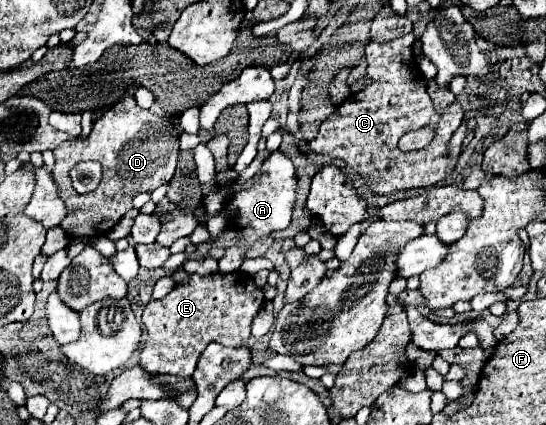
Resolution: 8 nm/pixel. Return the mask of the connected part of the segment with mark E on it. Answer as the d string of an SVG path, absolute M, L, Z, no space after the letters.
M240 271L212 275L192 273L186 283L176 285L164 299L152 299L144 307L142 323L146 335L144 349L140 353L140 365L148 373L190 377L196 369L200 353L208 343L216 341L226 347L236 347L248 341L252 319L262 309L262 303L264 291L246 273L244 277Z

